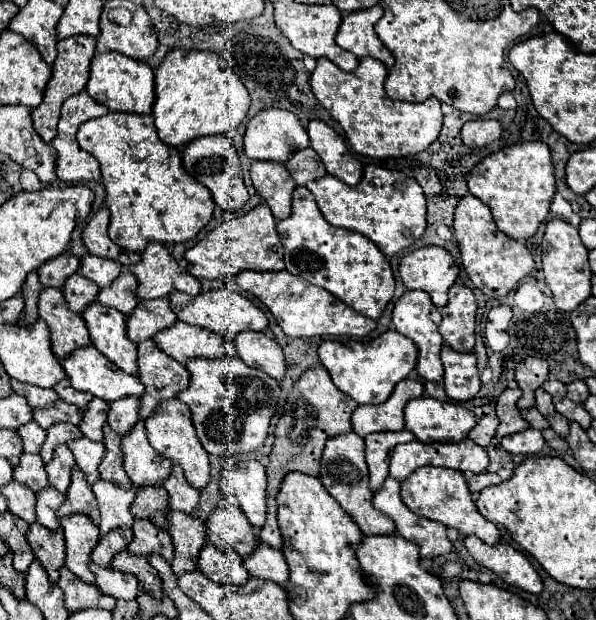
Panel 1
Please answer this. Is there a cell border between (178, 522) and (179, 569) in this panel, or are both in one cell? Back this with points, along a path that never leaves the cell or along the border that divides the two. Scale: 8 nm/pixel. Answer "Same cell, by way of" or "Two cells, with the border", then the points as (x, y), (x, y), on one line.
Same cell, by way of (185, 546)

